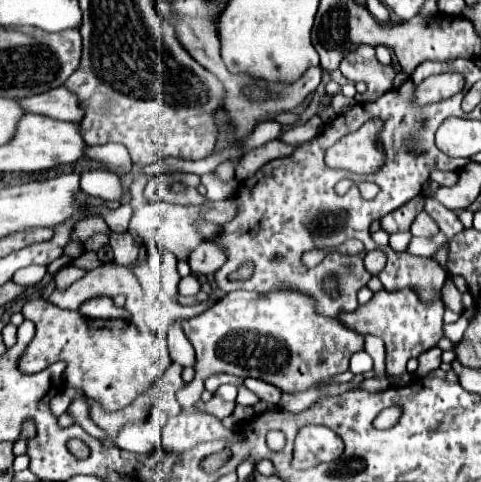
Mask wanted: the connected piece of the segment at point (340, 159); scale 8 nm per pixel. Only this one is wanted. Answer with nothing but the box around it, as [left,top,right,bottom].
[325,119,384,175]

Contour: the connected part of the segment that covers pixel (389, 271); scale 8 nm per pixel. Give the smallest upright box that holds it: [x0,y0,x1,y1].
[378,246,446,299]

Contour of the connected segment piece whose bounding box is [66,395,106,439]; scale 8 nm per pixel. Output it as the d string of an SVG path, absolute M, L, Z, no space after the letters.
M84 395L76 397L76 399L70 403L70 407L68 407L66 413L74 419L76 425L80 425L80 427L82 427L86 433L90 433L92 437L96 437L96 439L106 439L106 433L104 433L102 429L98 429L98 427L90 421L90 415L88 415L88 399L86 399Z

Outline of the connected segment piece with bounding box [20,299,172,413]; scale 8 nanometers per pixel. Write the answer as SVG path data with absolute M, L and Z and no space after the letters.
M44 299L28 301L22 307L22 315L36 325L36 335L26 347L24 359L20 359L20 371L36 373L54 361L64 361L66 385L82 389L86 397L100 403L108 413L128 407L142 391L150 391L152 383L172 363L166 341L158 339L150 329L136 327L124 319L94 321Z

